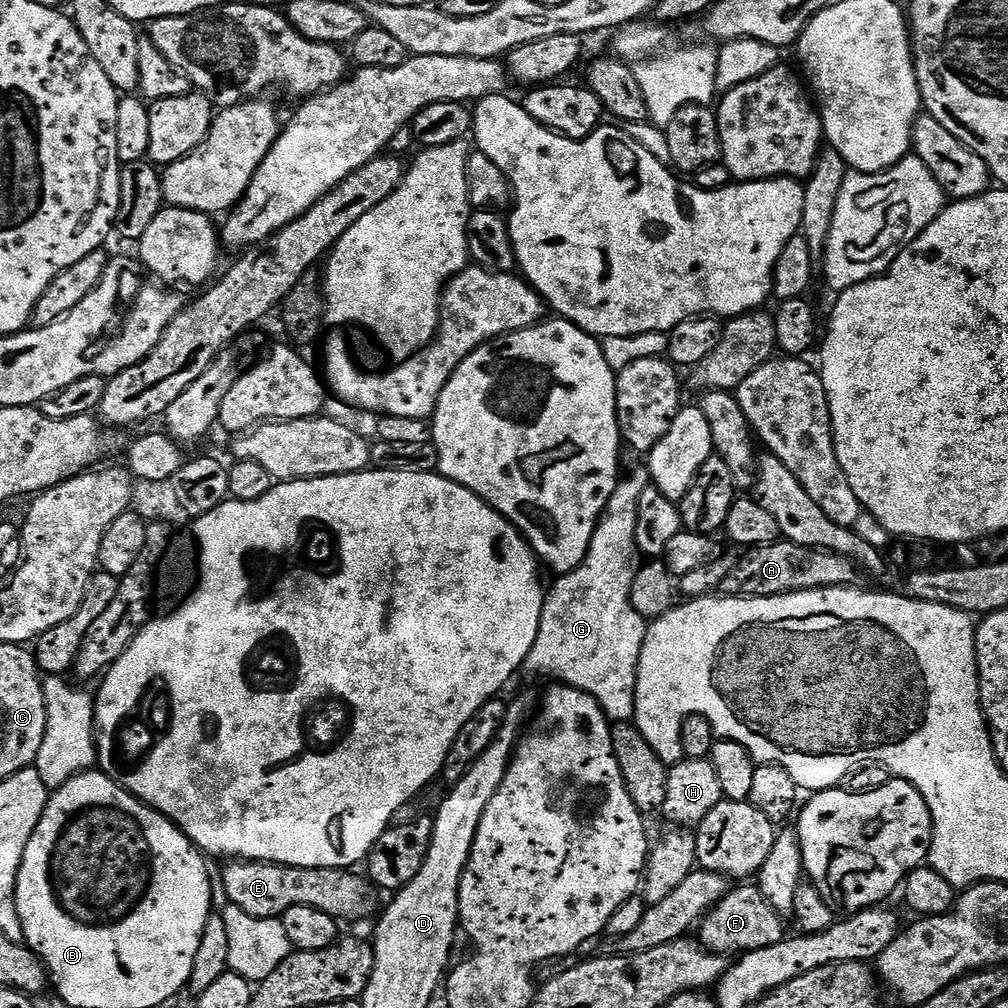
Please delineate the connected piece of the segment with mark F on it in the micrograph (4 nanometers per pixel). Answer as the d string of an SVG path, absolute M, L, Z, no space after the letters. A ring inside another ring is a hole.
M736 886L729 890L700 921L698 939L708 951L721 954L729 954L728 952L743 954L762 950L766 946L774 946L786 939L785 917L779 916L774 906L770 906L770 902L762 898L759 887L744 887L748 886Z

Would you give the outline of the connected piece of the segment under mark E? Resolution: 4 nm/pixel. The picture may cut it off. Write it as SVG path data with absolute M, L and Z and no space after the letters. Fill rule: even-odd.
M237 859L235 862L228 862L224 868L224 892L228 895L226 898L228 904L238 906L238 910L246 910L246 914L254 914L254 918L279 918L284 915L286 910L290 910L290 906L314 906L318 910L322 910L326 914L344 920L364 920L367 916L375 917L378 912L376 908L377 889L374 887L371 880L363 875L355 876L355 871L341 870L339 868L299 868L298 866L286 866L285 864L264 864L261 860L242 860Z

